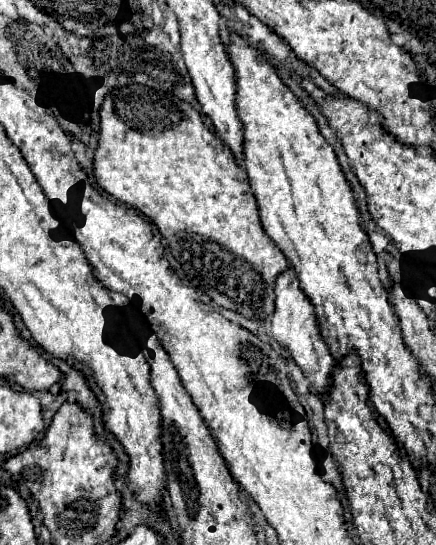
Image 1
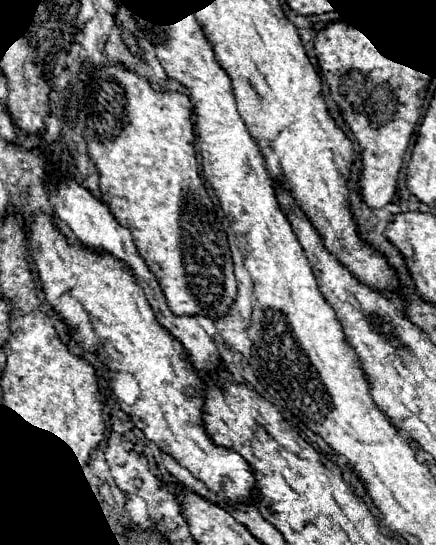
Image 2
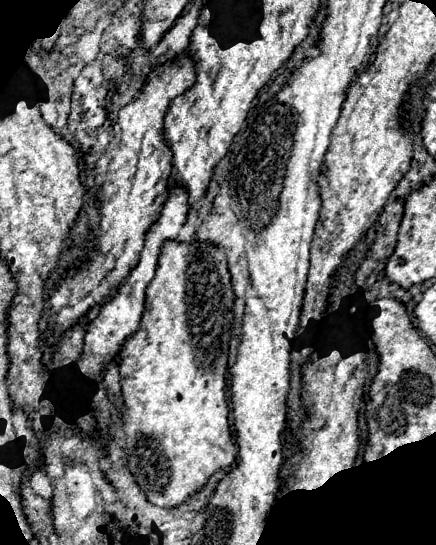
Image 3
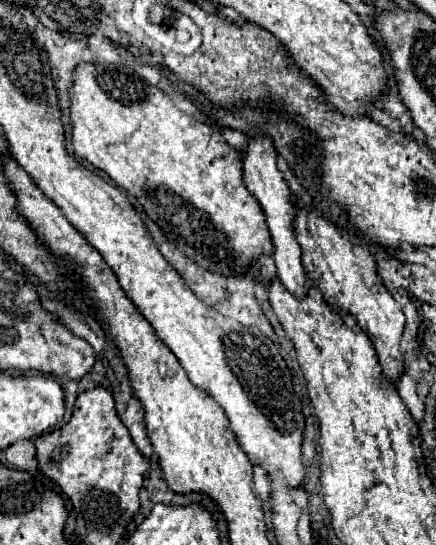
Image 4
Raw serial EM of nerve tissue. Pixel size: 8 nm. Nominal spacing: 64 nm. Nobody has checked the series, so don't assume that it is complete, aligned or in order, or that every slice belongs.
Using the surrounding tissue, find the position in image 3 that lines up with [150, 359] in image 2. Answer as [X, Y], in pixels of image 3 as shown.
[132, 199]

